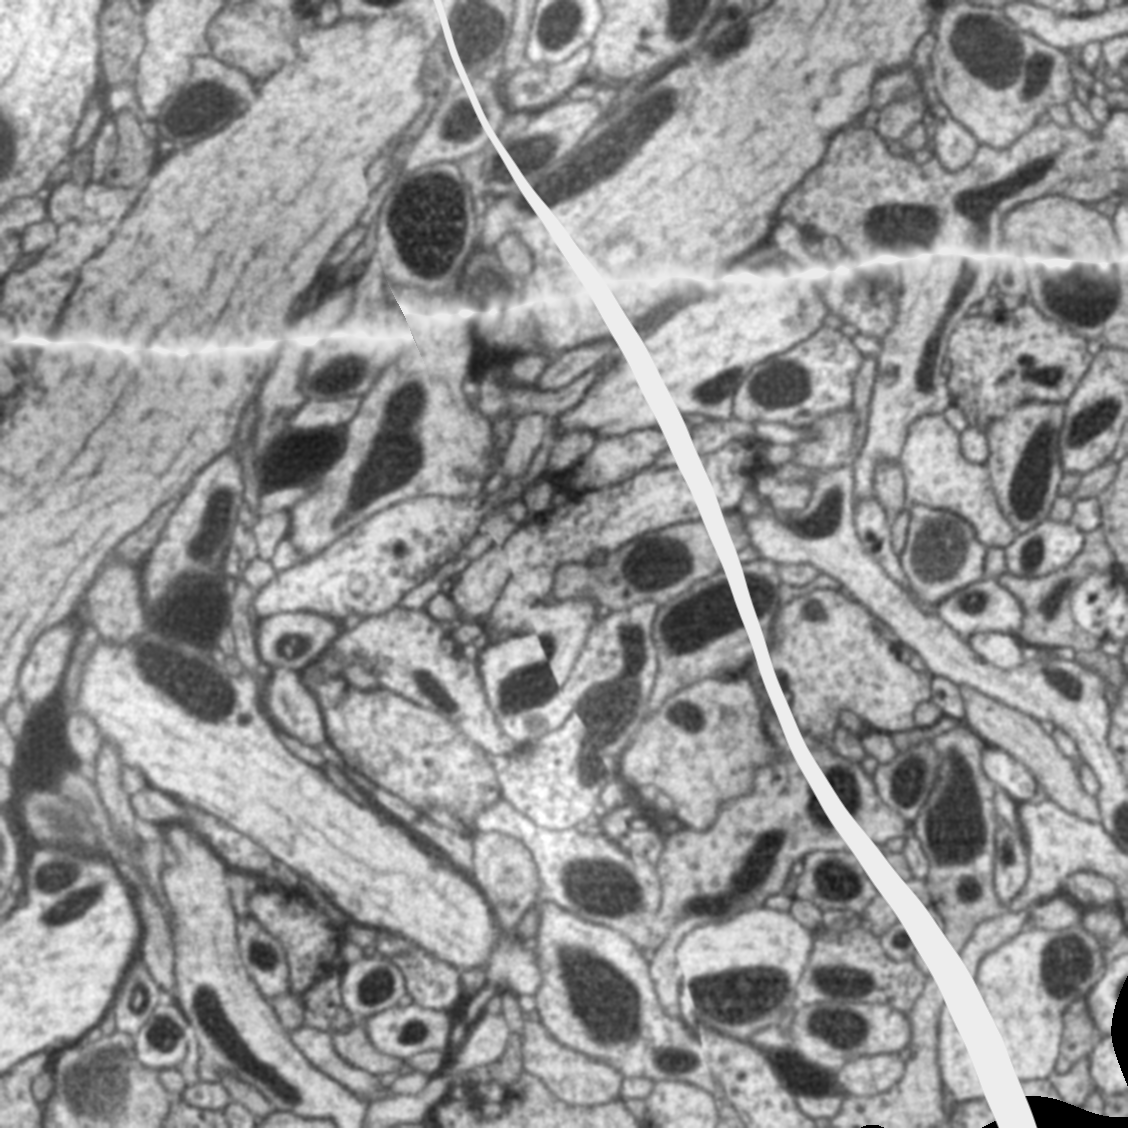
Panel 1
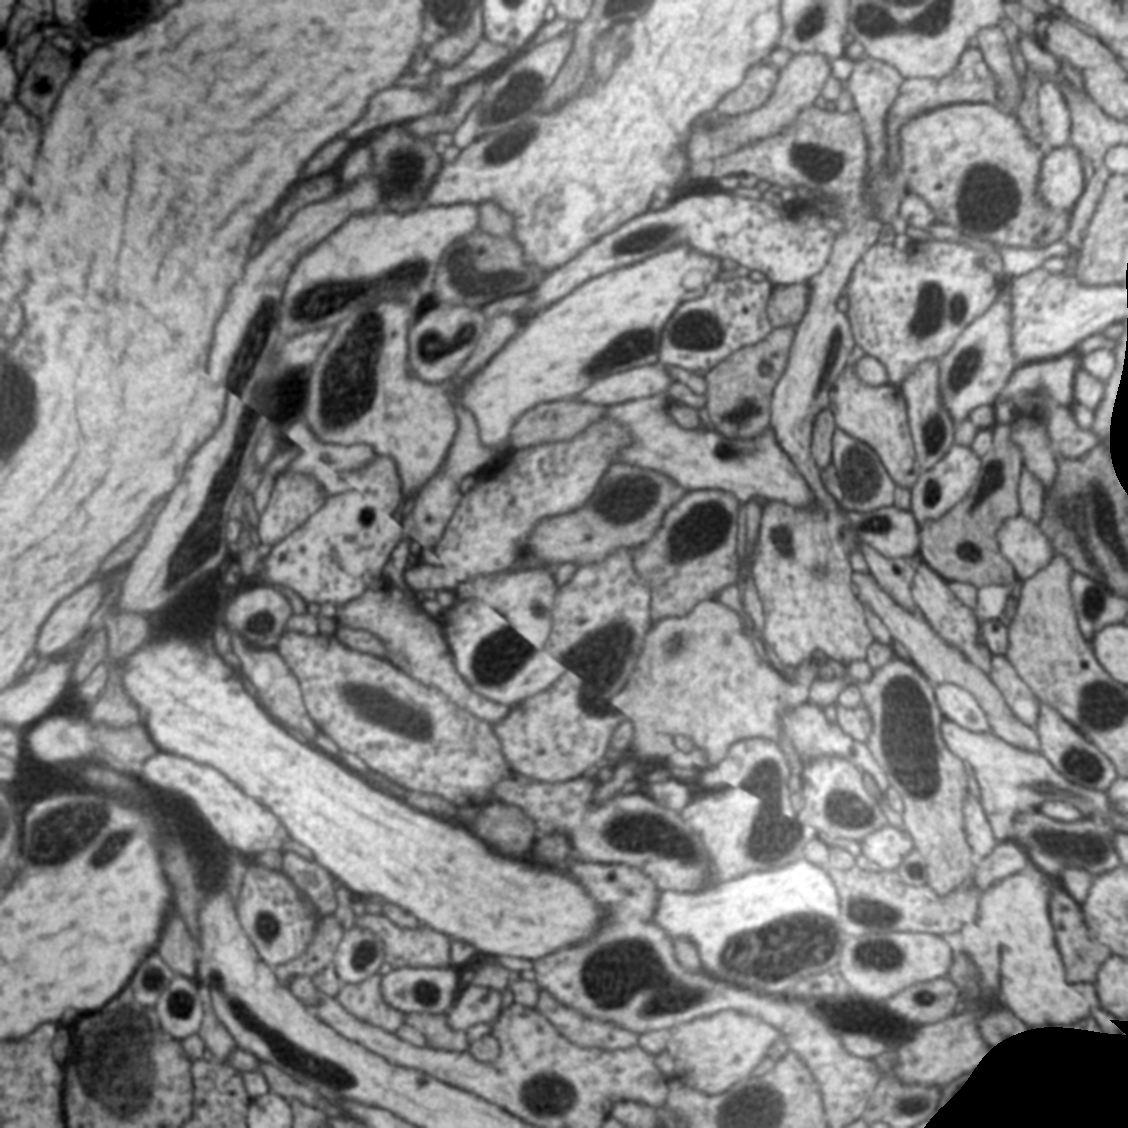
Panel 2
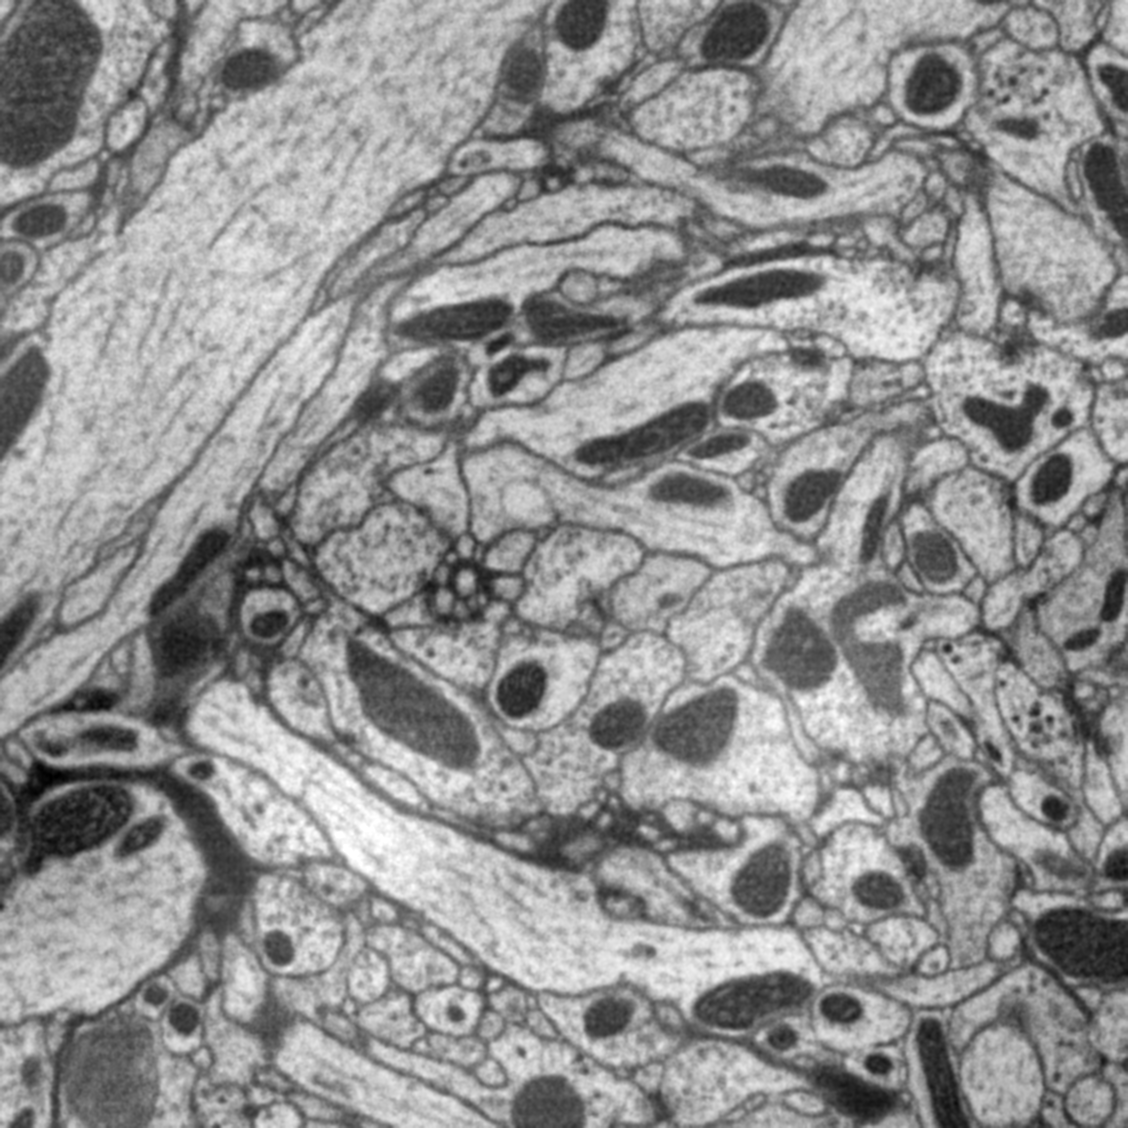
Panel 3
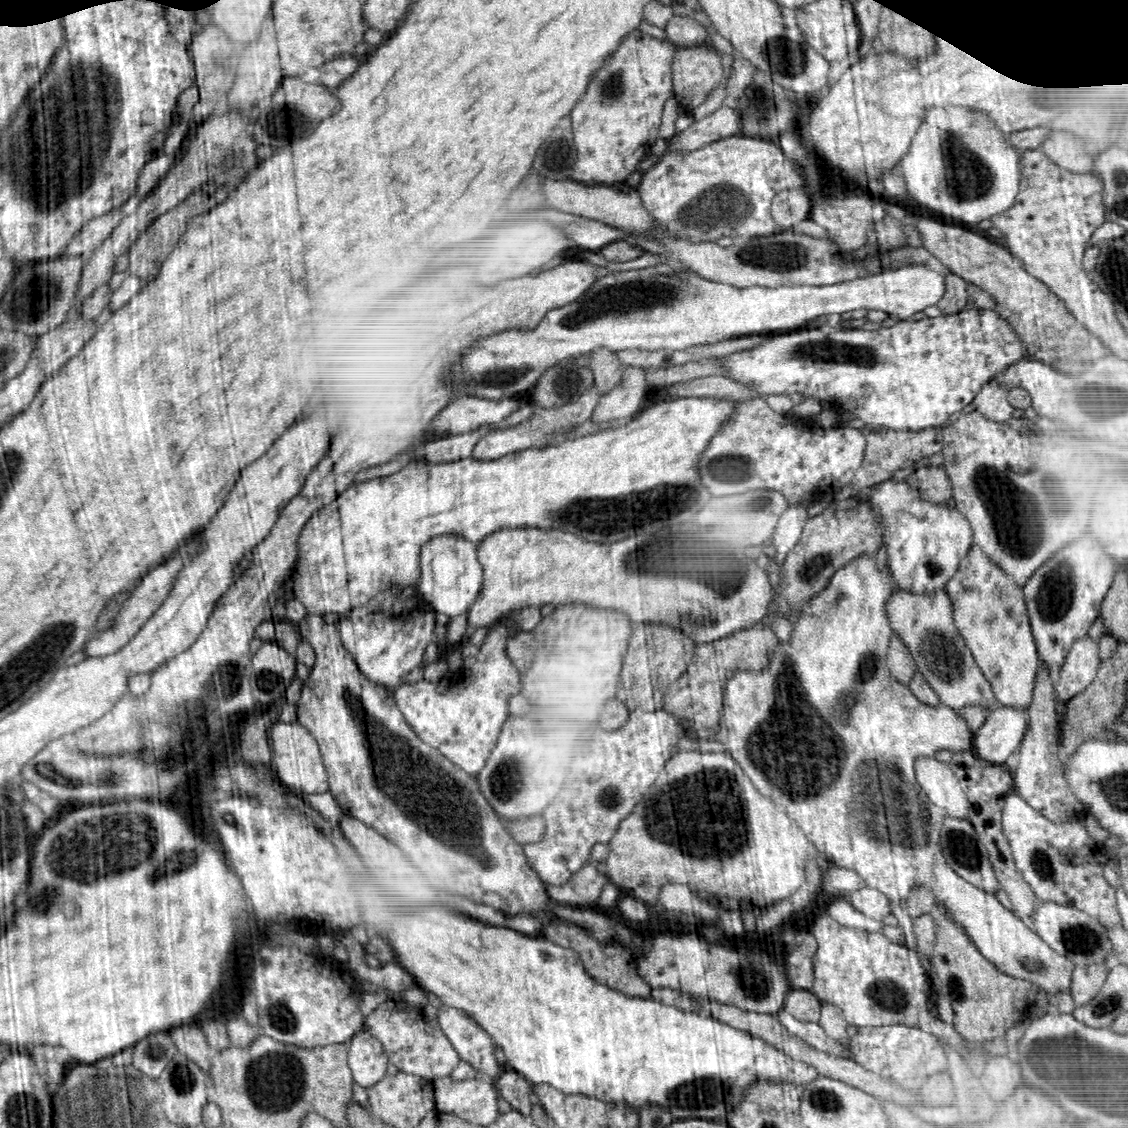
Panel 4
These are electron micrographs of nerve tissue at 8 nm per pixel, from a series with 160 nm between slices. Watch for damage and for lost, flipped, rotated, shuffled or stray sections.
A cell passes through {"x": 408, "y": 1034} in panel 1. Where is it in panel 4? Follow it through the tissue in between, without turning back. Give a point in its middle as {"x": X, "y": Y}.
{"x": 476, "y": 1101}

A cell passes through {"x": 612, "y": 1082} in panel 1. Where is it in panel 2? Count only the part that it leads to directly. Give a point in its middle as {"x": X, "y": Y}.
{"x": 587, "y": 1033}

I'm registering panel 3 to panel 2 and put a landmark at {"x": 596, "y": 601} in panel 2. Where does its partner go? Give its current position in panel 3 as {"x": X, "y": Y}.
{"x": 636, "y": 662}

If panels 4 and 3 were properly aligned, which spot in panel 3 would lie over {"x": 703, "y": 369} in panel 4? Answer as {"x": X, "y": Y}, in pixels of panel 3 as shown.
{"x": 688, "y": 300}

